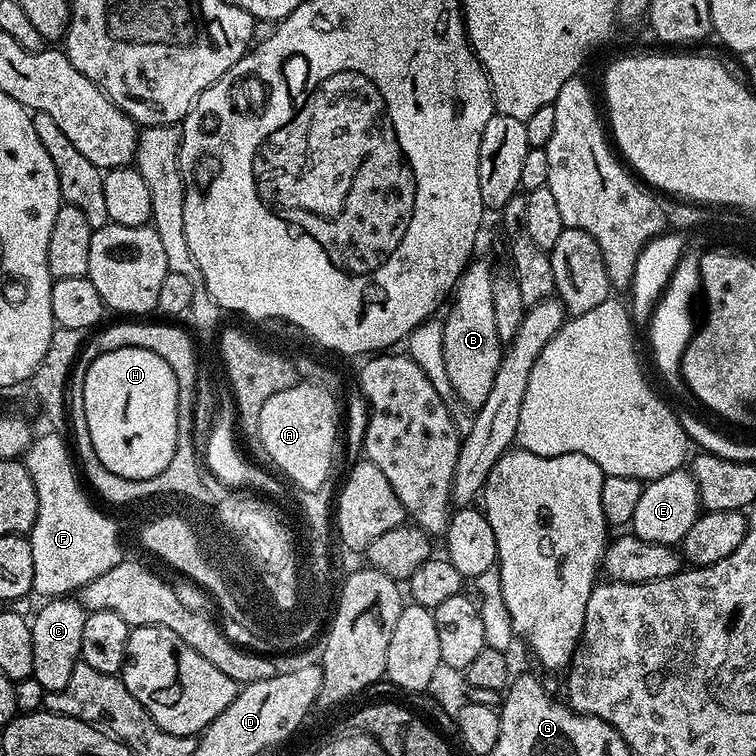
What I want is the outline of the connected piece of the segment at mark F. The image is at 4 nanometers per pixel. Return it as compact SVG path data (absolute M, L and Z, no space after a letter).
M48 430L45 436L37 435L33 439L22 457L38 494L38 514L30 539L34 550L32 592L44 596L40 598L71 597L79 588L86 586L86 582L94 582L98 574L106 574L106 570L122 559L116 524L88 501L85 485L74 463L73 449L65 440L55 431Z

